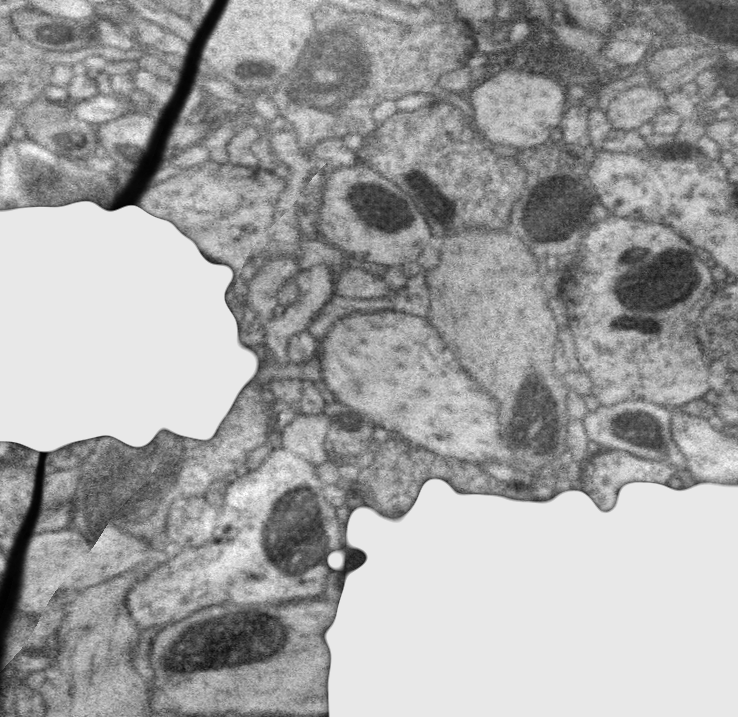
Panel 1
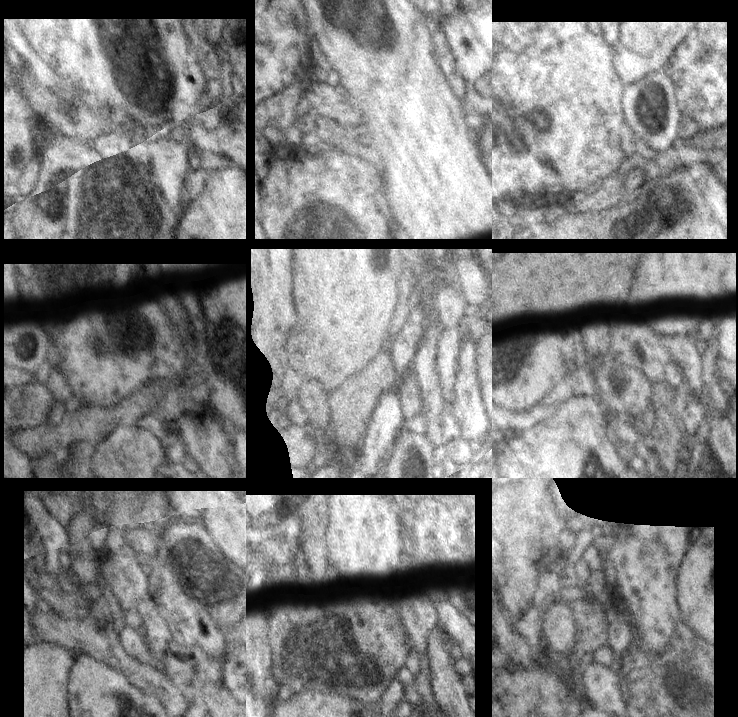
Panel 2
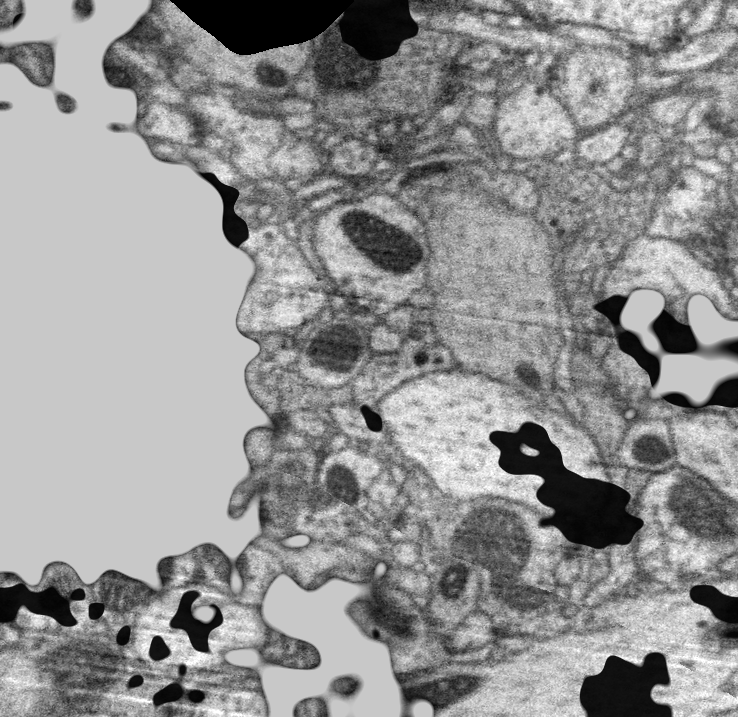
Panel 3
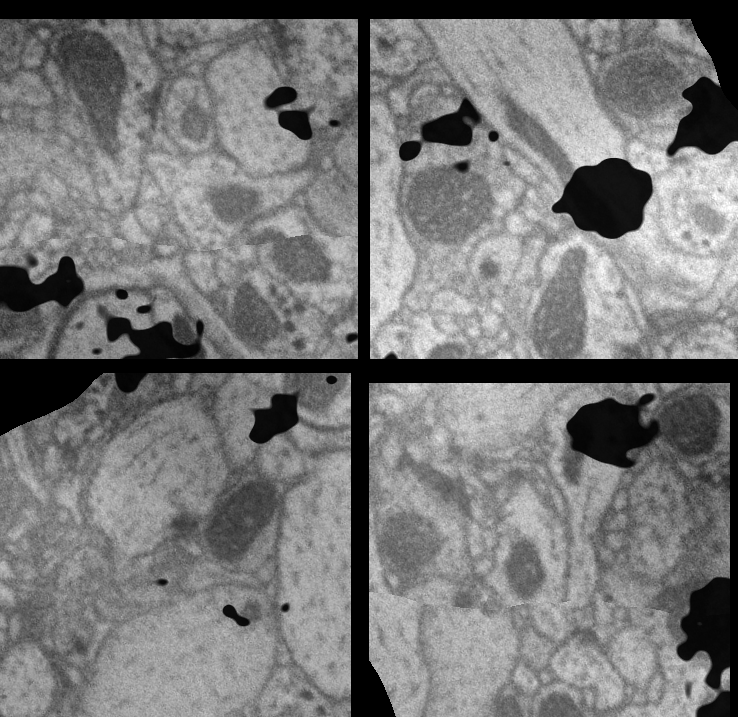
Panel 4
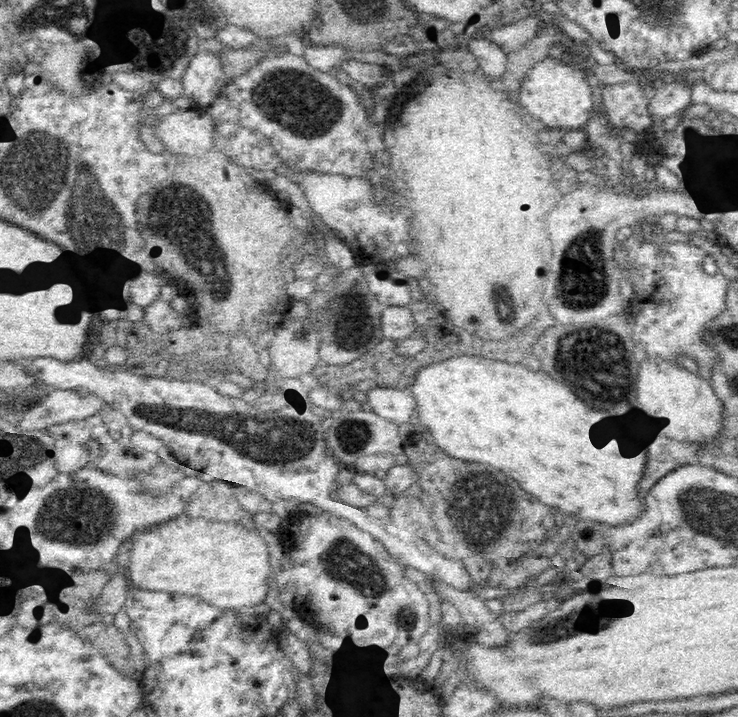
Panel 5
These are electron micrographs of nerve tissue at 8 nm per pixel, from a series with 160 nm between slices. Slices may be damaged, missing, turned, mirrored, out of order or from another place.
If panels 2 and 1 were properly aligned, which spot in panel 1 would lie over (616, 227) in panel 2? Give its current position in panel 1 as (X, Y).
(530, 356)

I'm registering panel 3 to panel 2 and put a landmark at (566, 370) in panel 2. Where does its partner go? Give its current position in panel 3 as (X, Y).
(353, 301)

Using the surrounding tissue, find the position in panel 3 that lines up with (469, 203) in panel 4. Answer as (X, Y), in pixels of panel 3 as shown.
(487, 559)

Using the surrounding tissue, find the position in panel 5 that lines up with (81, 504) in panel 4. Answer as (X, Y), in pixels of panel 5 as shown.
(686, 235)

